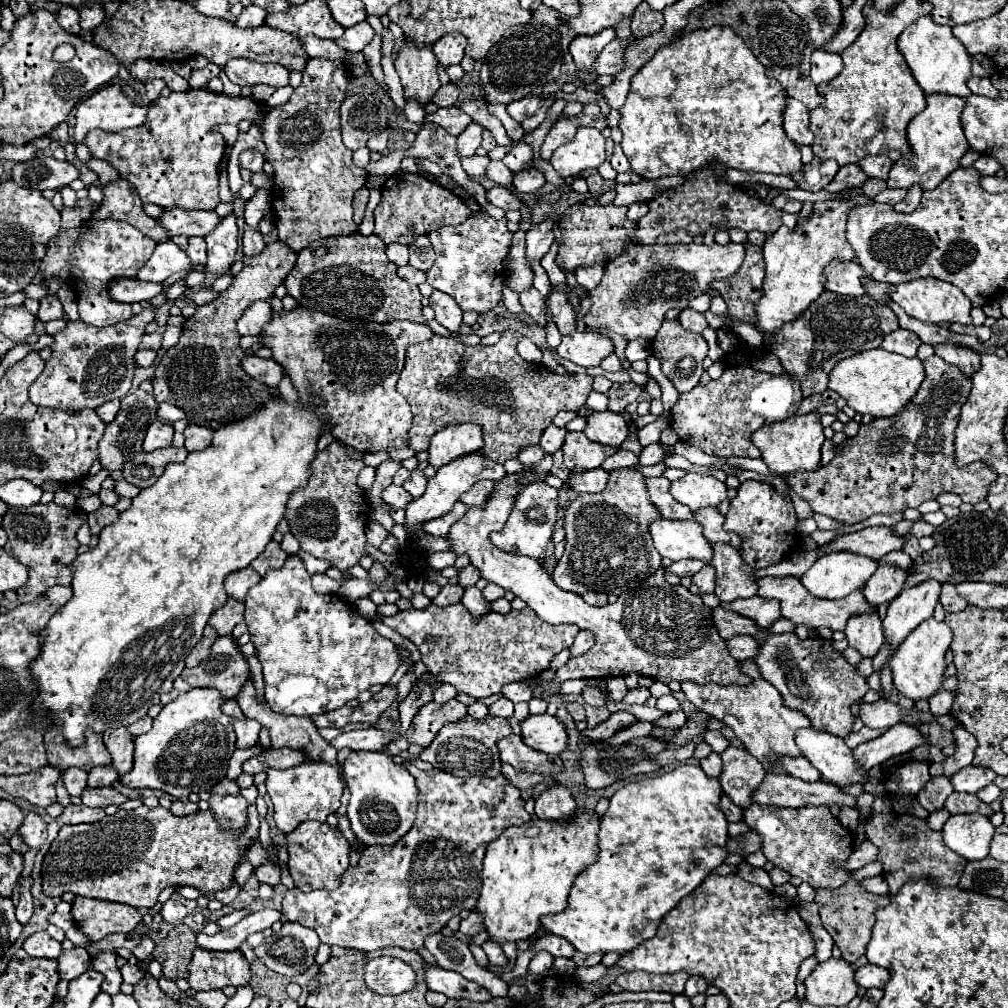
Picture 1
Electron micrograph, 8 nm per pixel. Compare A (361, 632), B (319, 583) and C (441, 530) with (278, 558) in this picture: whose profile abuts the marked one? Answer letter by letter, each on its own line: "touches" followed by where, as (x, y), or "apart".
A: touches (276, 567)
B: apart
C: apart

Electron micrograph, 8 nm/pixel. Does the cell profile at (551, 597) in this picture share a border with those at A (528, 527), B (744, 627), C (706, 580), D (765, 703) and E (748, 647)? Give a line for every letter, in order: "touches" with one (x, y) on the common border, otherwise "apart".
A: touches (503, 527)
B: touches (715, 626)
C: touches (693, 593)
D: touches (722, 684)
E: touches (729, 652)

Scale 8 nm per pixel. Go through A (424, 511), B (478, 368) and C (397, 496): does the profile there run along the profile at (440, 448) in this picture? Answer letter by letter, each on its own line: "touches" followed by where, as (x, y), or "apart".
A: touches (459, 457)
B: touches (454, 424)
C: apart

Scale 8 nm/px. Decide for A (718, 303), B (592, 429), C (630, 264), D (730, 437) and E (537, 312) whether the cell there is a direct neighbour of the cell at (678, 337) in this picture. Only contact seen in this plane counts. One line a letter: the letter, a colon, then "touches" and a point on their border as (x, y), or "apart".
A: apart
B: apart
C: touches (658, 330)
D: touches (689, 390)
E: apart

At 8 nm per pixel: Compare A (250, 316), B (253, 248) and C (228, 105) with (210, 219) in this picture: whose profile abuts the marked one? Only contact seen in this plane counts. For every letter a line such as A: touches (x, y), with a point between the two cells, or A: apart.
A: apart
B: apart
C: touches (188, 208)

